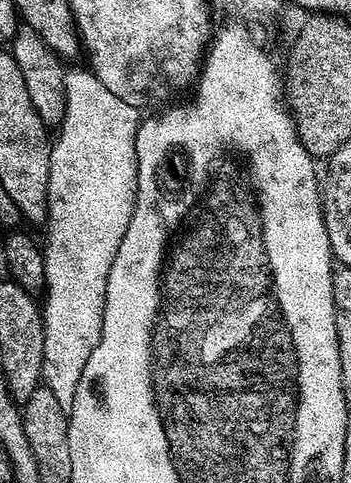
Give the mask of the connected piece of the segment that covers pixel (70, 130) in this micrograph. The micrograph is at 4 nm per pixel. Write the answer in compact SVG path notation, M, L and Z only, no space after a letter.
M66 70L65 73L65 116L50 153L49 214L47 228L49 236L43 239L45 253L45 290L43 314L45 317L45 340L43 353L45 364L41 370L43 386L51 389L64 411L71 409L75 401L75 389L83 368L87 365L95 345L99 345L103 334L103 313L105 312L105 290L115 253L119 253L119 241L127 233L127 225L133 216L137 200L137 154L135 141L141 127L142 112L127 105L99 81L92 70Z

